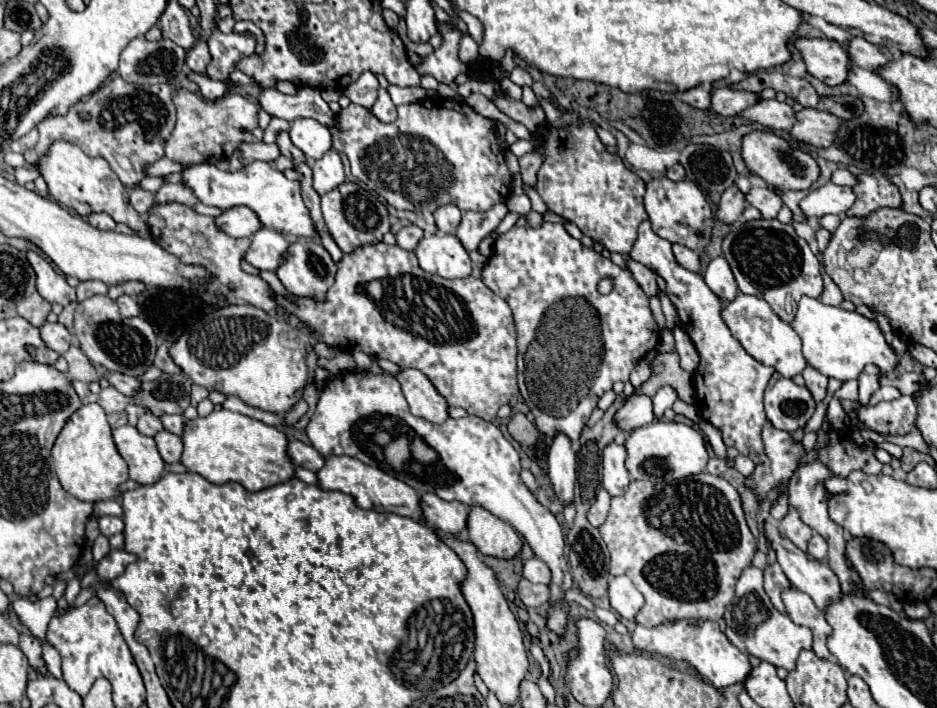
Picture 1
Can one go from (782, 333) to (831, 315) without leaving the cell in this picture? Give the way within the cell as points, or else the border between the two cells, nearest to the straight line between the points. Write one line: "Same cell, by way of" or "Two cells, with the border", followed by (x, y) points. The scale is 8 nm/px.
Two cells, with the border (790, 324), (801, 338), (803, 344), (802, 352), (807, 360), (807, 364)

